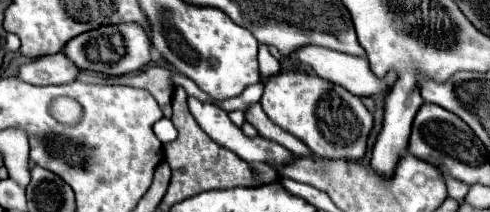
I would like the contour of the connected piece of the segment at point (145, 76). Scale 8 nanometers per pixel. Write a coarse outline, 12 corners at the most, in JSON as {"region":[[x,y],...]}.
{"region":[[152,66],[138,74],[100,76],[84,70],[78,80],[128,84],[150,90],[164,117],[172,117],[172,70]]}

